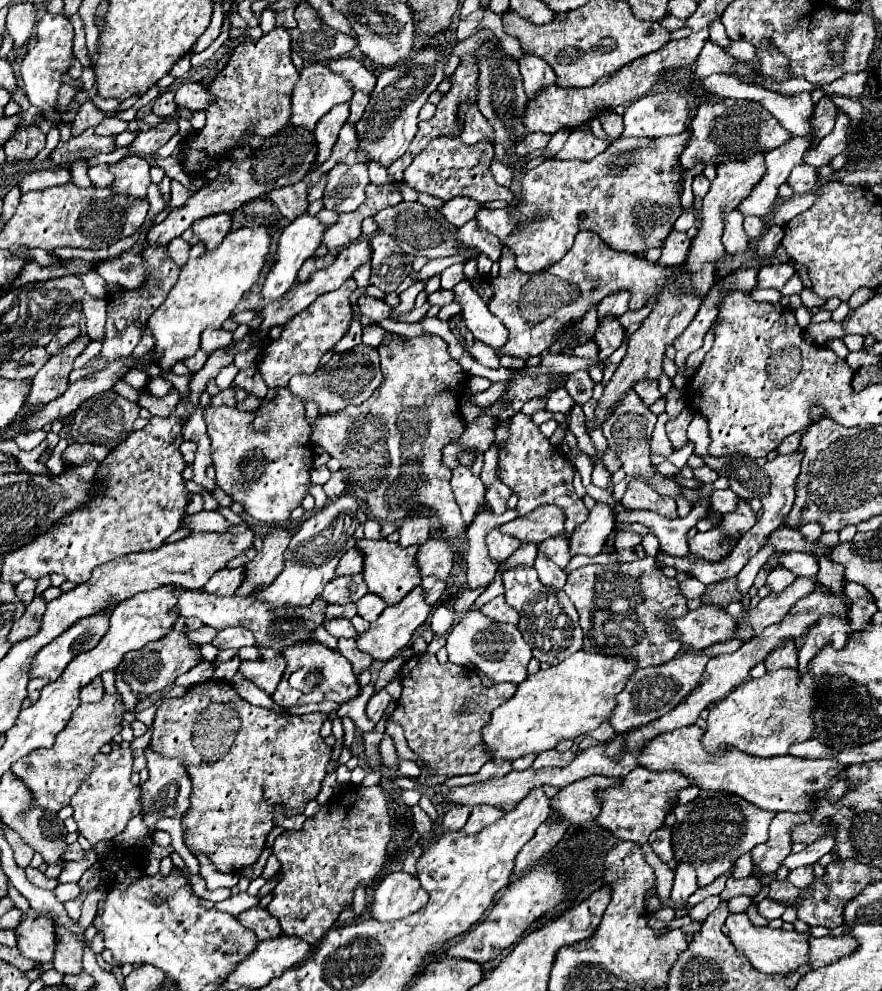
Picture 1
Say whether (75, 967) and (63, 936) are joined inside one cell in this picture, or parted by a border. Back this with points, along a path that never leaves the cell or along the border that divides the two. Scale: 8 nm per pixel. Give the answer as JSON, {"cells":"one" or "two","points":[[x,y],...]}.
{"cells":"one","points":[[71,949]]}

